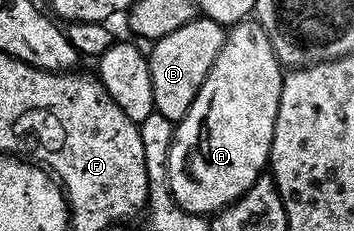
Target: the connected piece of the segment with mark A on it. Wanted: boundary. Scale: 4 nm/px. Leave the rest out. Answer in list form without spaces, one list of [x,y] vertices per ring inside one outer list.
[[[256,19],[232,26],[191,111],[176,122],[167,175],[171,195],[183,211],[212,215],[226,209],[266,172],[283,76],[273,43]]]

